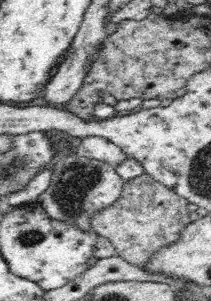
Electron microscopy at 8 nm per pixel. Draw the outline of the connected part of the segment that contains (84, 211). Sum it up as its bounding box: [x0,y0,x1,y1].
[37,154,124,259]

